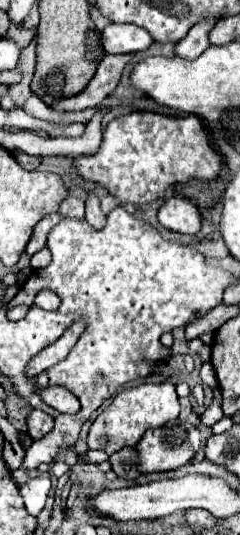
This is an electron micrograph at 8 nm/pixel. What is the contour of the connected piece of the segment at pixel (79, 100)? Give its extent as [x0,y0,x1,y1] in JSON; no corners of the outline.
[52,54,132,112]

